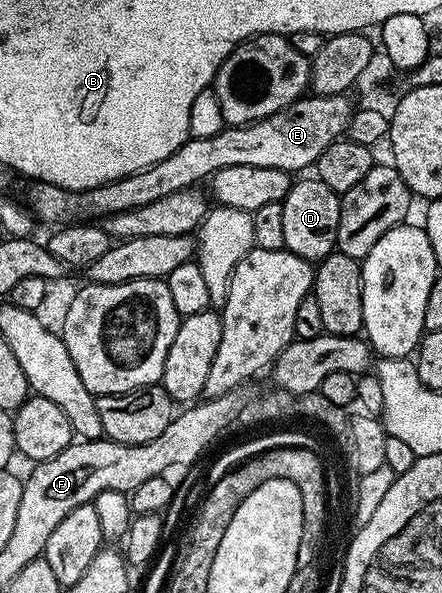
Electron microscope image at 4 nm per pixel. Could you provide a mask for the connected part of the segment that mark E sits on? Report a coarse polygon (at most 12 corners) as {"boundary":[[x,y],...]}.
{"boundary":[[309,94],[257,123],[189,137],[94,189],[29,186],[41,224],[100,221],[218,169],[311,168],[347,132],[347,94]]}

